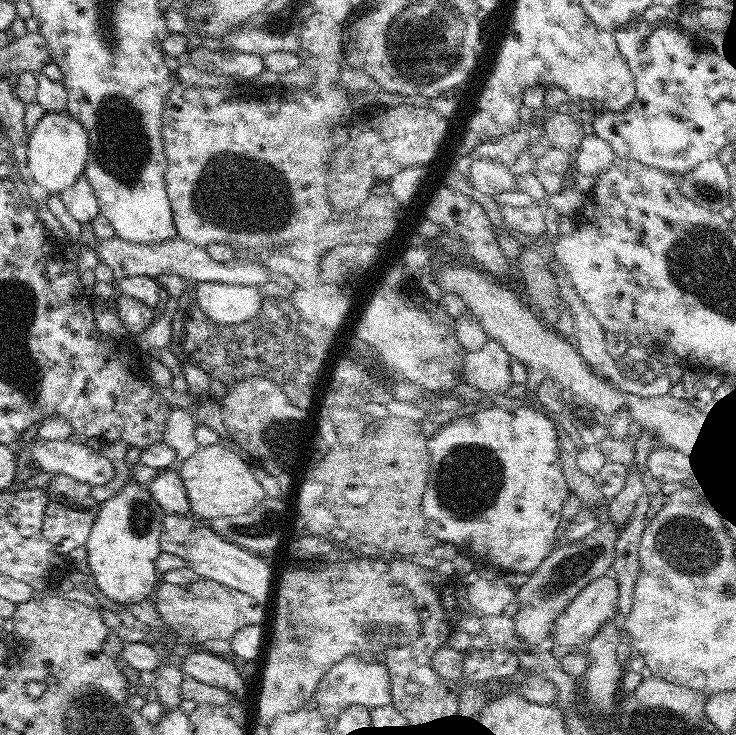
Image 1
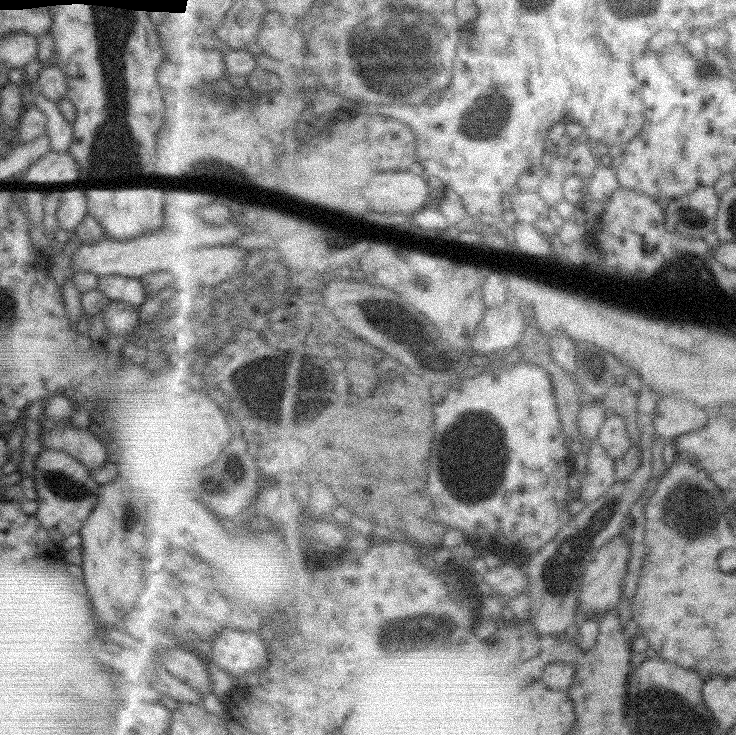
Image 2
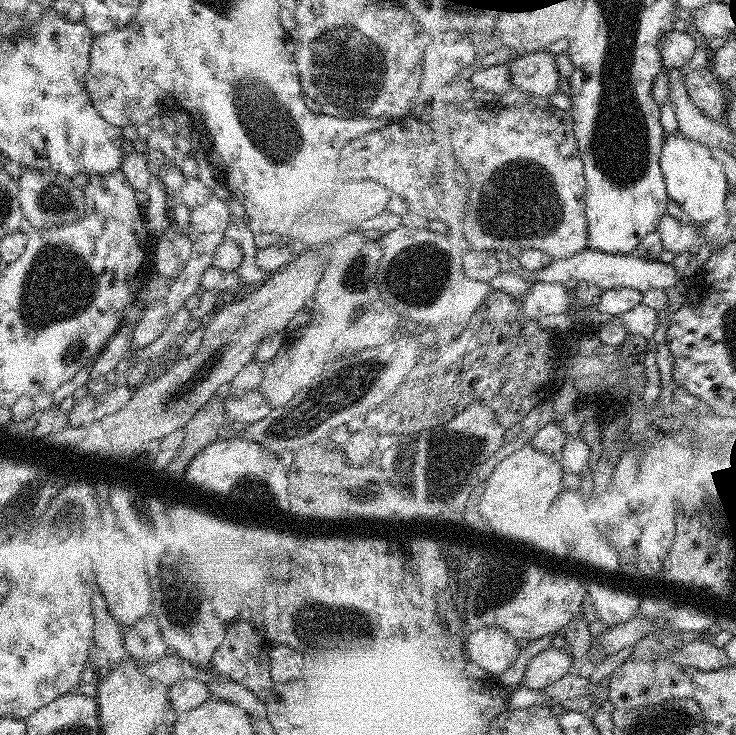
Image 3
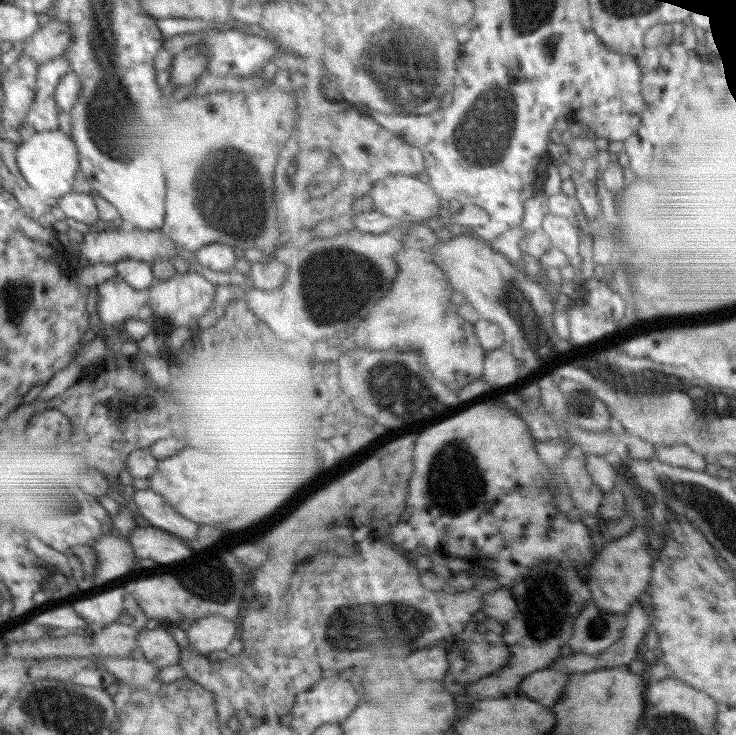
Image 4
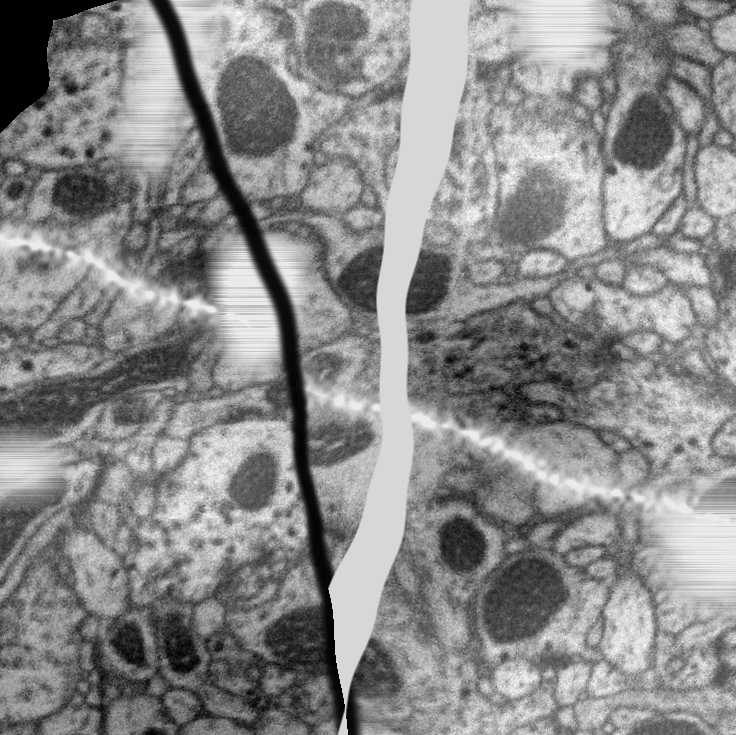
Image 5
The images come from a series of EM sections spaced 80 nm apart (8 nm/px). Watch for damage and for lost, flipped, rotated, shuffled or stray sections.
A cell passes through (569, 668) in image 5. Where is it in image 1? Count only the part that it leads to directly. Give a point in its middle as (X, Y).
(205, 668)

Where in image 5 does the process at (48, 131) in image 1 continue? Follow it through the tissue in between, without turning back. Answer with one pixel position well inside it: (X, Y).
(725, 179)

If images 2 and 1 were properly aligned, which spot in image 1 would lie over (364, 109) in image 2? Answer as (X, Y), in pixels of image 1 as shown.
(395, 102)

